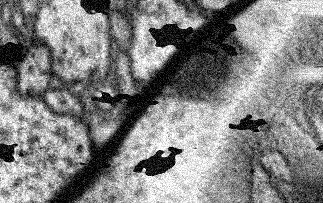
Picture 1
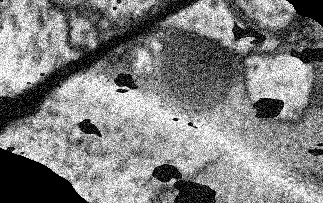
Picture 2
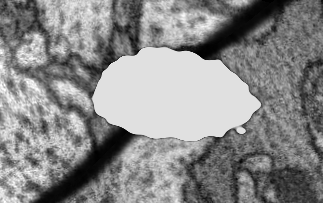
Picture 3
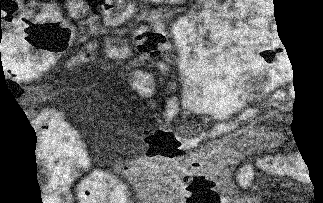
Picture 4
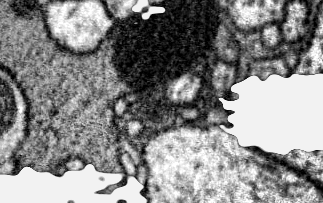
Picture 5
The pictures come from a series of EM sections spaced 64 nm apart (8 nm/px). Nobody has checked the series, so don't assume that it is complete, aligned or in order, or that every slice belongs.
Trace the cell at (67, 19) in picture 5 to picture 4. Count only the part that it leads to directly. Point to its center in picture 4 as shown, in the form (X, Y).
(104, 202)

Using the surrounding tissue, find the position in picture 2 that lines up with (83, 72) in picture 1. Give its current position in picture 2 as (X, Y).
(111, 14)

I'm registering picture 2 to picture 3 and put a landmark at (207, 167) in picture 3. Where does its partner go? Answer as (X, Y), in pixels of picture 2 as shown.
(169, 197)

